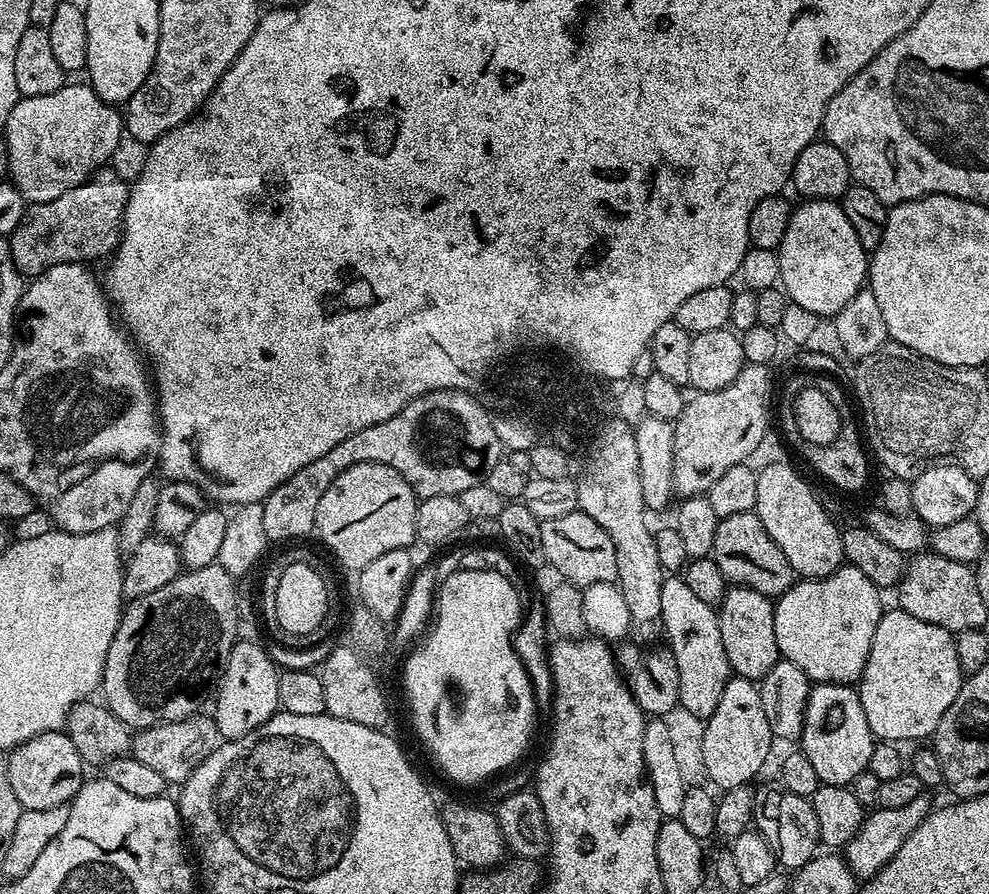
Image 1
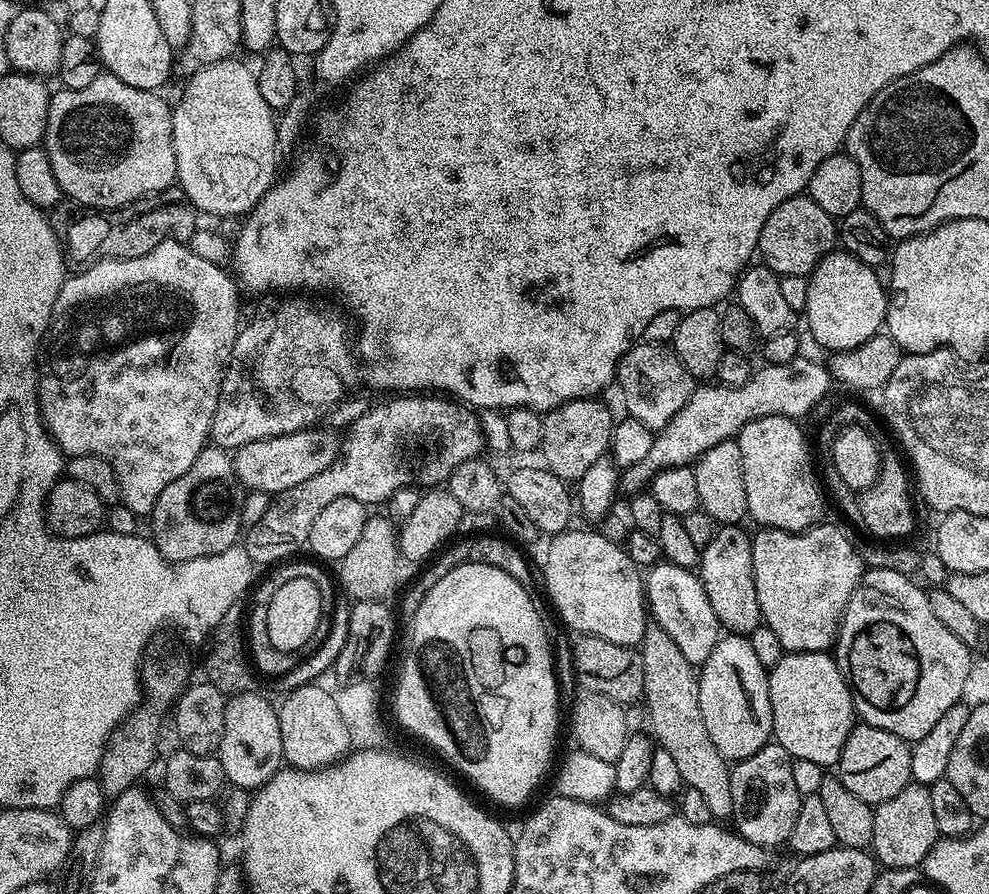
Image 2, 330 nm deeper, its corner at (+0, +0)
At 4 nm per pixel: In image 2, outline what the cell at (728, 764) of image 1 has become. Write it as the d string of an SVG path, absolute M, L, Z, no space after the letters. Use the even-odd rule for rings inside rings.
M735 634L721 635L718 646L714 646L710 653L710 658L706 658L706 662L699 665L698 706L702 706L702 722L706 722L710 742L718 746L718 754L722 754L729 762L739 762L758 754L758 750L762 750L762 746L766 746L773 739L768 674L769 669L764 668L754 655L751 639Z

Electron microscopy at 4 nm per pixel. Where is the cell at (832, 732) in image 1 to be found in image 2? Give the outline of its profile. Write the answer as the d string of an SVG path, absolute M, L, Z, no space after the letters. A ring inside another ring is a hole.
M790 652L768 674L772 735L793 760L839 765L842 748L854 727L852 690L837 661L828 652Z

